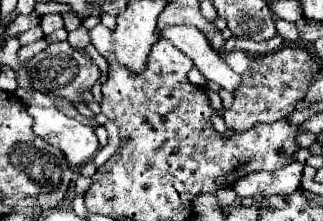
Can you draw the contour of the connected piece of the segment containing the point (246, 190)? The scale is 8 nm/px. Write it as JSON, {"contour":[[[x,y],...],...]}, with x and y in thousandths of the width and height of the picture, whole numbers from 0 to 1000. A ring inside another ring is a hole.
{"contour":[[[901,738],[864,774],[796,774],[740,810],[721,855],[740,891],[783,891],[789,873],[833,882],[895,882],[926,855],[938,801],[938,747]]]}

